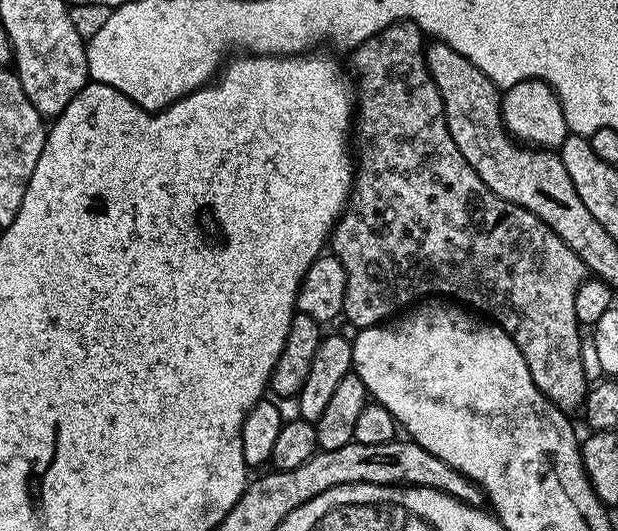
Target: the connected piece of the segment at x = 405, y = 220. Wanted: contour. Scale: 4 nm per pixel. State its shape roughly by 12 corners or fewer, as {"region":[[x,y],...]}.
{"region":[[425,34],[350,50],[356,330],[432,295],[582,410],[585,263],[457,151]]}

